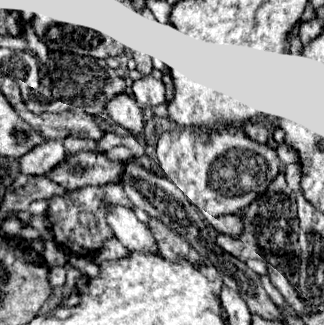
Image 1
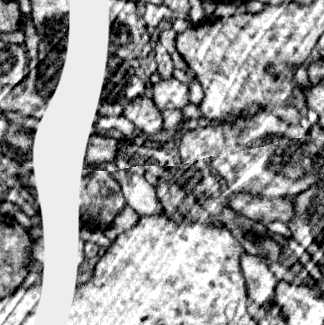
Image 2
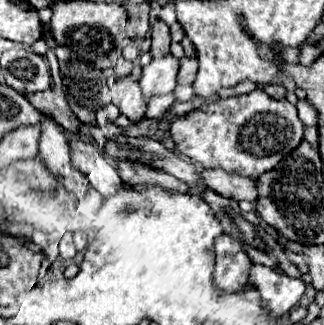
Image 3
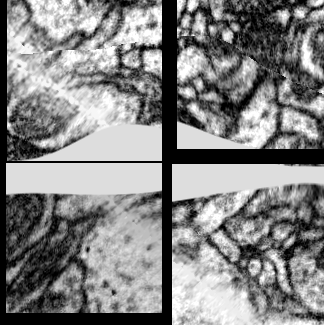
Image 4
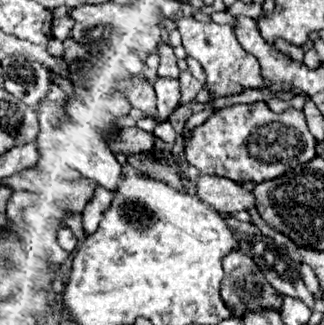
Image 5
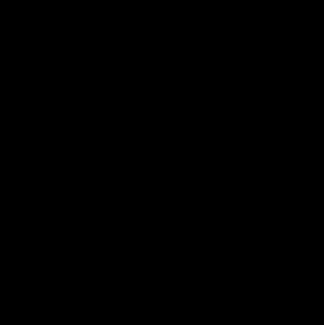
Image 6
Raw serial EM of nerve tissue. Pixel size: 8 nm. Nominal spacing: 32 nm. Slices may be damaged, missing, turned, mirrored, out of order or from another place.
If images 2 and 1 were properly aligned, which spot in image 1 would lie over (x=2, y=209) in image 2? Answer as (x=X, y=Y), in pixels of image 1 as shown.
(x=20, y=236)

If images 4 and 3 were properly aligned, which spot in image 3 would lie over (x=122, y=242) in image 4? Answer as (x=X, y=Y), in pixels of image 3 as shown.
(x=175, y=222)

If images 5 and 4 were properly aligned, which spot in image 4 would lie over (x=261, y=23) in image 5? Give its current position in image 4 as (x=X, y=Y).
(x=97, y=13)

